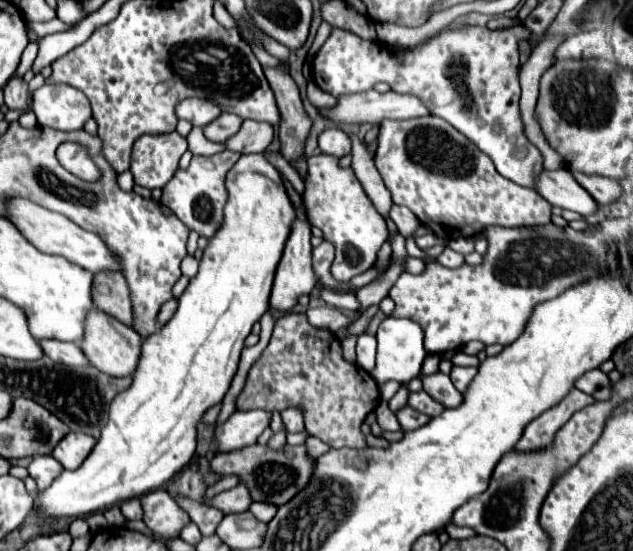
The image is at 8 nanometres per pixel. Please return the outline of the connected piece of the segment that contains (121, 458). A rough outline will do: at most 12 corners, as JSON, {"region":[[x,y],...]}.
{"region":[[263,153],[41,521],[161,489],[269,309],[293,205]]}

